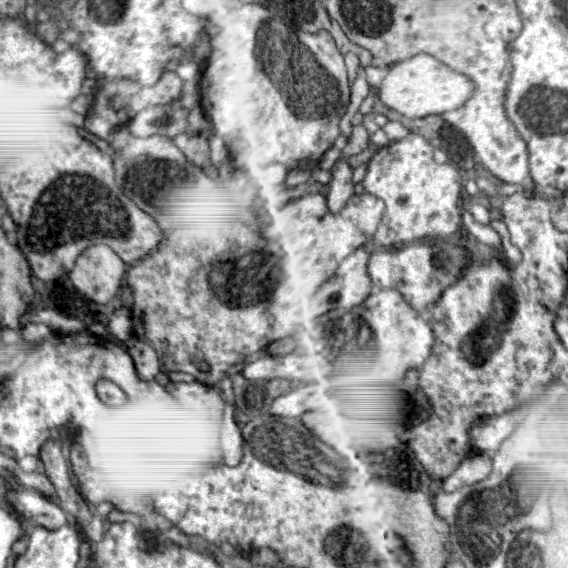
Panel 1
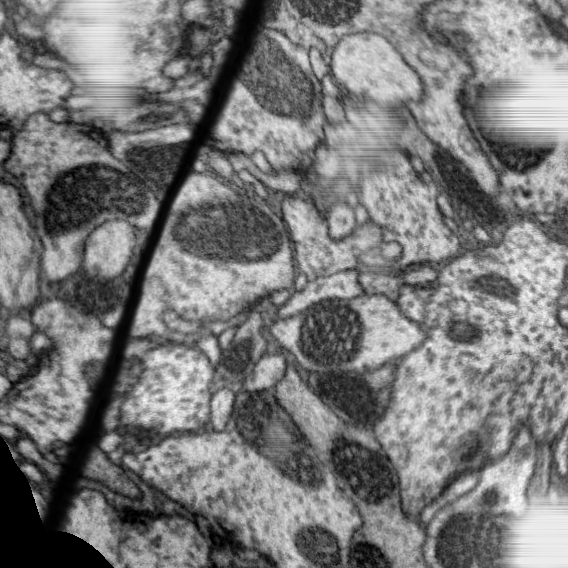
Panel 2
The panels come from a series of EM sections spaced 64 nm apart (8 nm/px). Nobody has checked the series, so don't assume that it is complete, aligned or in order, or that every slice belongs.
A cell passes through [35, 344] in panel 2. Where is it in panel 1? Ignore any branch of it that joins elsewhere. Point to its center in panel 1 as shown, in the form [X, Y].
[34, 333]

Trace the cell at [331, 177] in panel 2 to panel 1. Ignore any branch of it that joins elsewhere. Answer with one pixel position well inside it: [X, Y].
[331, 158]

